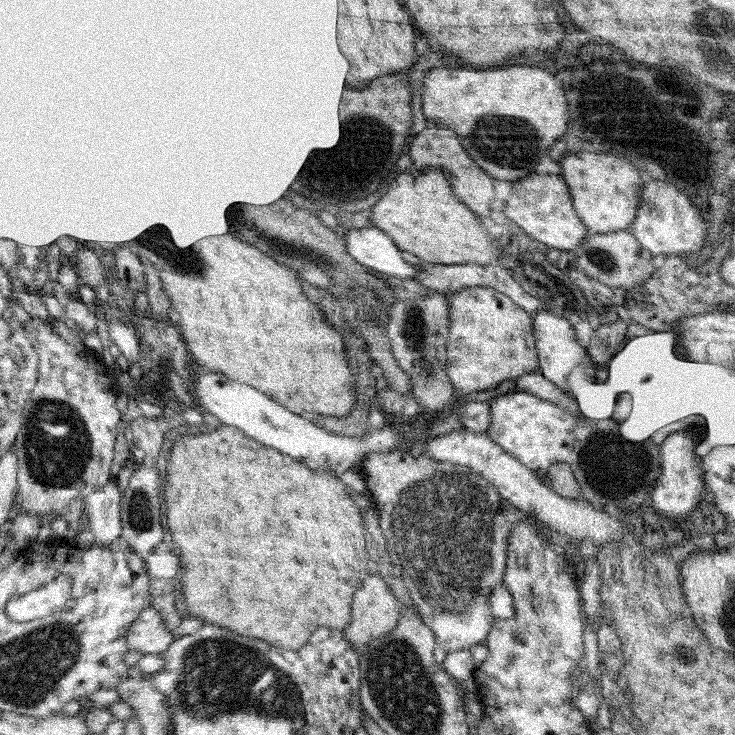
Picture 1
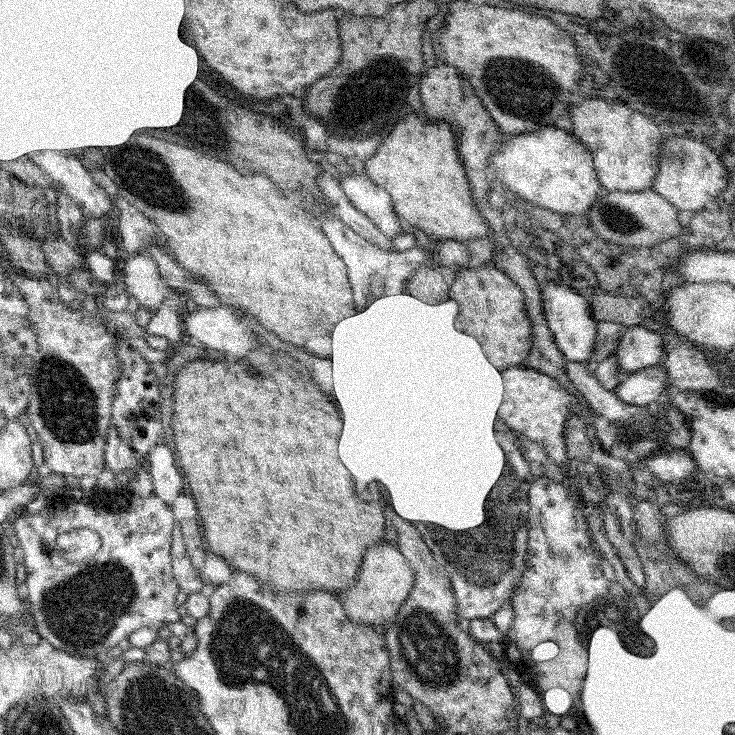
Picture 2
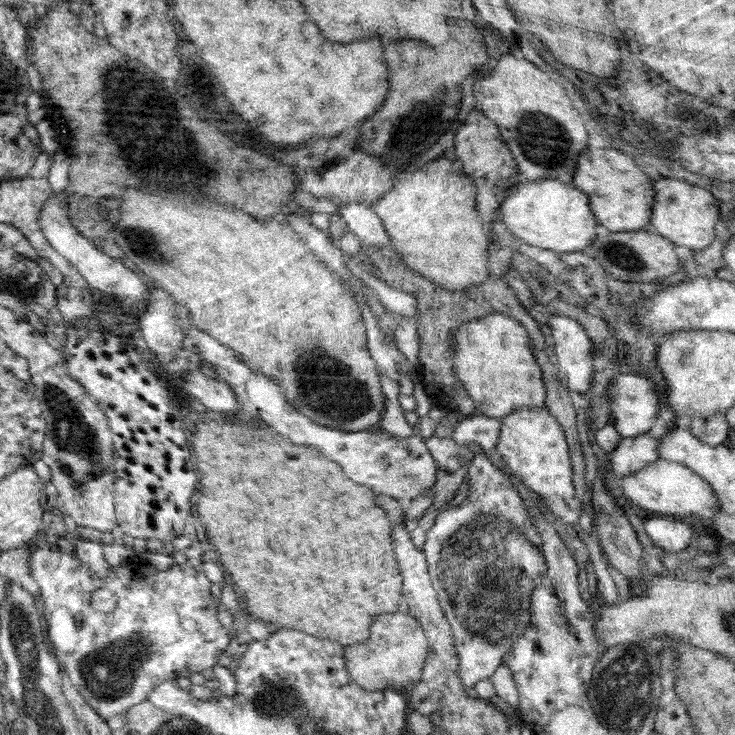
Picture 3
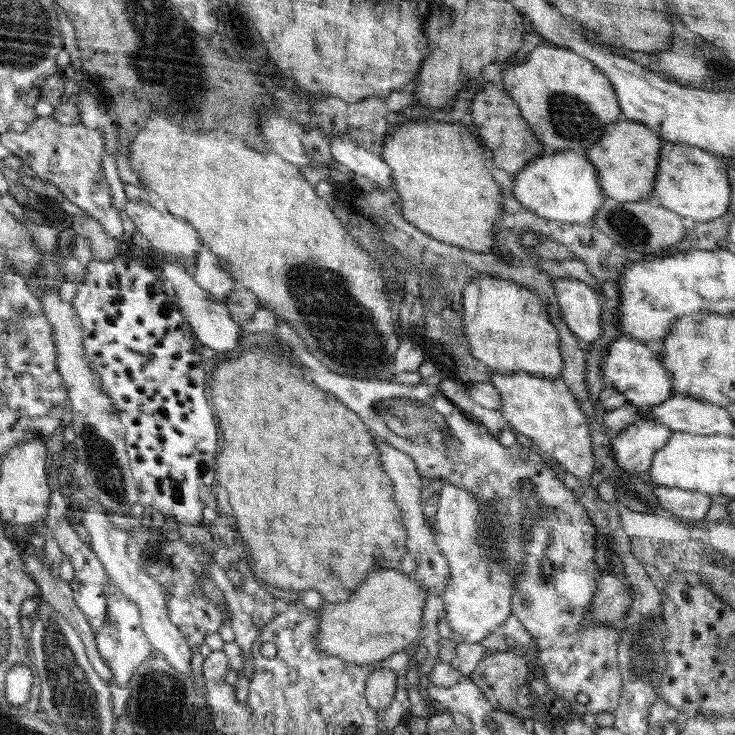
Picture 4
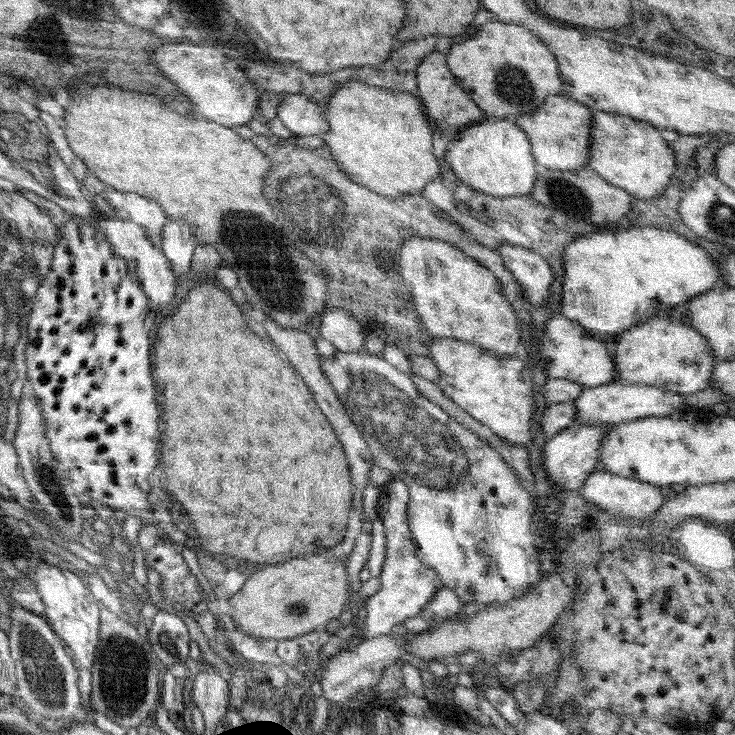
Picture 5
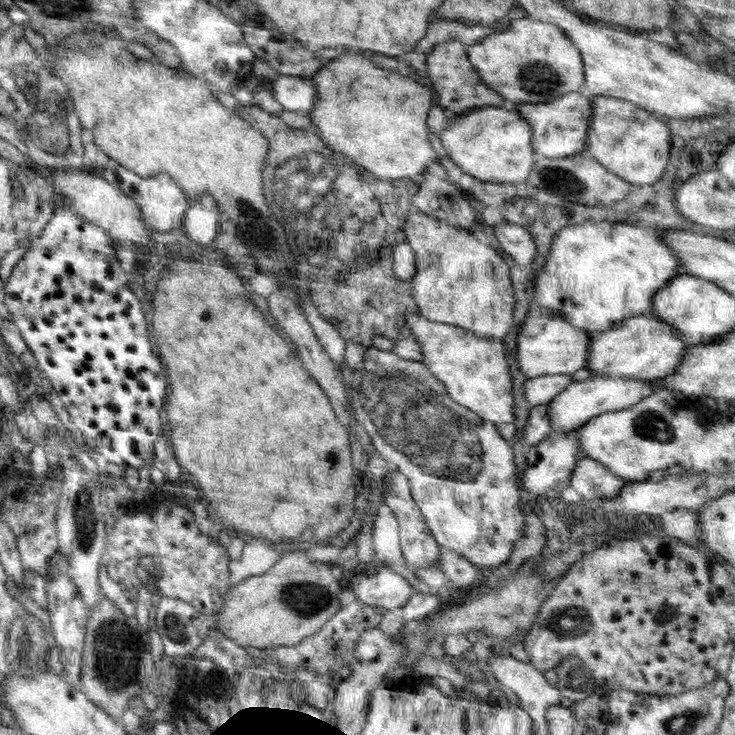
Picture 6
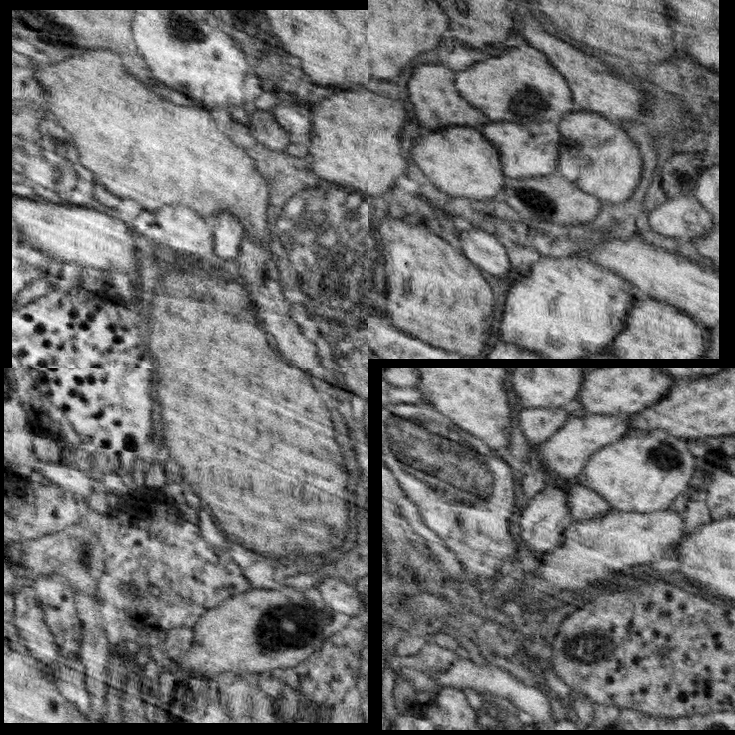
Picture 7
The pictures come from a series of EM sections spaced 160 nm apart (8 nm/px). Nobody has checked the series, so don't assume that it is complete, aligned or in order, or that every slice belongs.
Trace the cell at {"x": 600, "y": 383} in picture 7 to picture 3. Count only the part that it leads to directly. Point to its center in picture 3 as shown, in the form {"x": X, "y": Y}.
{"x": 706, "y": 371}

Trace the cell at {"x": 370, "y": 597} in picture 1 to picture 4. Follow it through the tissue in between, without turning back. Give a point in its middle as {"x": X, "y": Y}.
{"x": 386, "y": 616}

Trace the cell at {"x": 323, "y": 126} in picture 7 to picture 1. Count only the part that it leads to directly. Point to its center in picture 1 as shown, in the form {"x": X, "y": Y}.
{"x": 420, "y": 211}

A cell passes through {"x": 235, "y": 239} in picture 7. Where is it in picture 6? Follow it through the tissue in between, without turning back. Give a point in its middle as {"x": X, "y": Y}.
{"x": 202, "y": 220}

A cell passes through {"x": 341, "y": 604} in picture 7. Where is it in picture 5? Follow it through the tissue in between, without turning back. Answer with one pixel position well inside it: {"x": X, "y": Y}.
{"x": 409, "y": 585}

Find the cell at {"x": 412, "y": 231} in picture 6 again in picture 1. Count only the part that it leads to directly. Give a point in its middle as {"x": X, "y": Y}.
{"x": 491, "y": 338}

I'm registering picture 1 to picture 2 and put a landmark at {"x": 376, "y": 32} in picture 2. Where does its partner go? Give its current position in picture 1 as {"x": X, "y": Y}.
{"x": 363, "y": 91}

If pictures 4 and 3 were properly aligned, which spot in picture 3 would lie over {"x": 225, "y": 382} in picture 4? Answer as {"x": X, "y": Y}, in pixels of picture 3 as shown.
{"x": 201, "y": 428}

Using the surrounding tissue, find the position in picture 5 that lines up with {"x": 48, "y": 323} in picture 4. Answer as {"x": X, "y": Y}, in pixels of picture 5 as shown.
{"x": 21, "y": 313}

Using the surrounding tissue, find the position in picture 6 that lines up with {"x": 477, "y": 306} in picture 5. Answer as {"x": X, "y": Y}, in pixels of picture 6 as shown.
{"x": 481, "y": 294}

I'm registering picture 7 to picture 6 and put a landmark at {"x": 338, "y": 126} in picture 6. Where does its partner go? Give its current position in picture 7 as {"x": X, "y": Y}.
{"x": 354, "y": 169}

